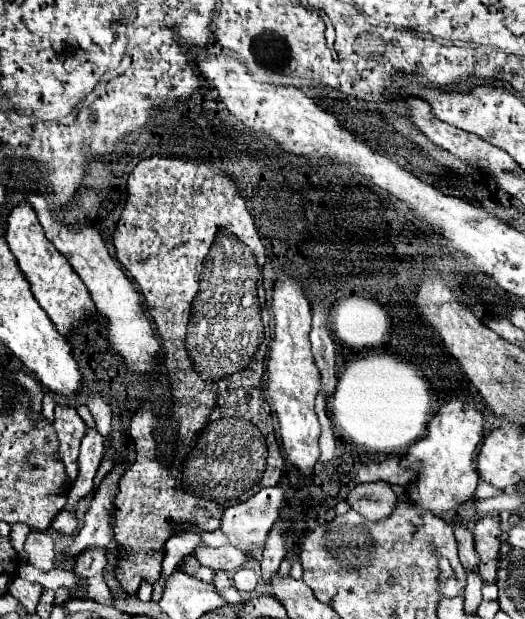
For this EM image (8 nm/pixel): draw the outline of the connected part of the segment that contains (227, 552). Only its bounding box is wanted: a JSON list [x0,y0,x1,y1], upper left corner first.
[194,542,246,570]

